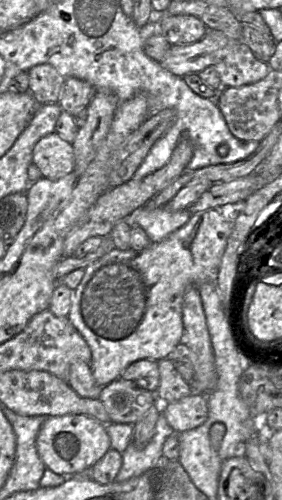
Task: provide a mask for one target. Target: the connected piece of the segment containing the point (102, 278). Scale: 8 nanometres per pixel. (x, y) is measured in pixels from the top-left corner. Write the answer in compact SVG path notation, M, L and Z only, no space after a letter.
M216 209L192 214L189 221L160 242L151 242L141 251L112 249L88 265L73 292L67 318L90 347L90 368L96 383L104 387L118 379L133 362L165 359L184 339L182 322L183 297L189 287L216 282L221 259L234 222Z

